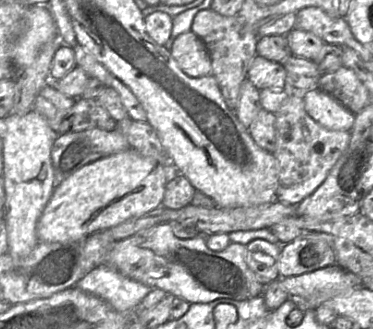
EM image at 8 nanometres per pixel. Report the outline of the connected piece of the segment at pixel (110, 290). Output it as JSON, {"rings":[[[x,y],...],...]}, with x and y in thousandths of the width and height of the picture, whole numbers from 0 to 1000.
{"rings":[[[290,802],[249,818],[201,872],[268,903],[319,948],[362,936],[408,881],[402,869],[330,836]]]}

